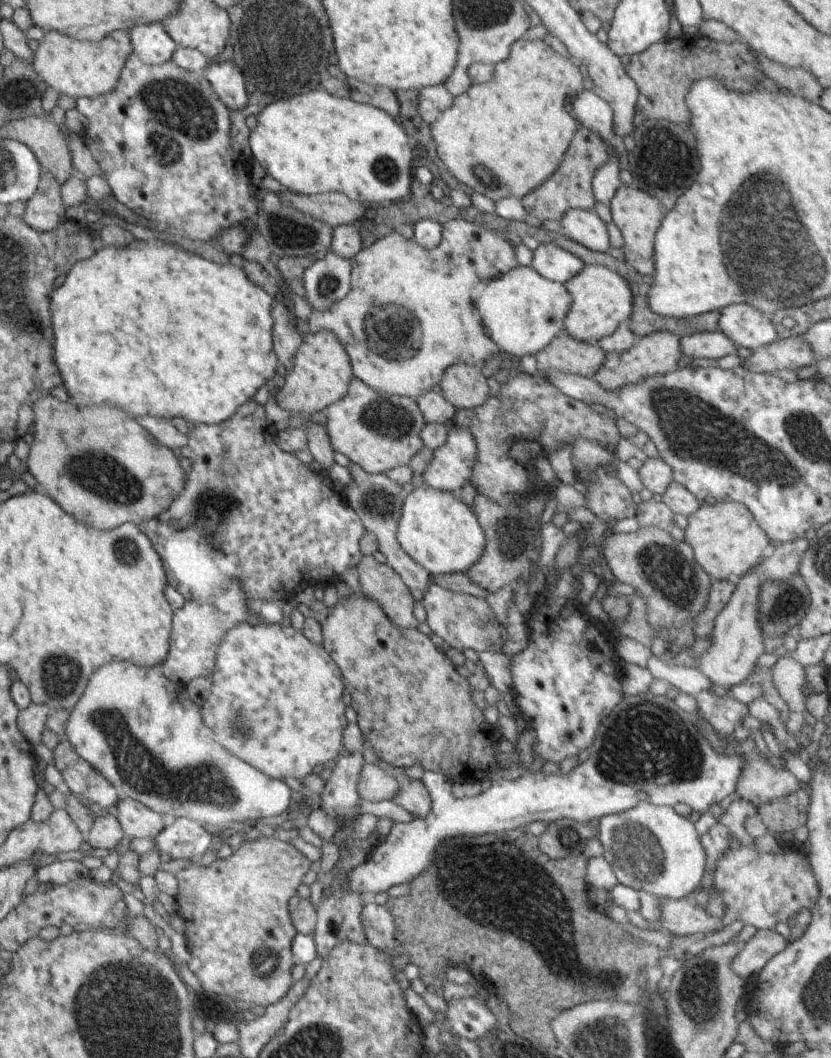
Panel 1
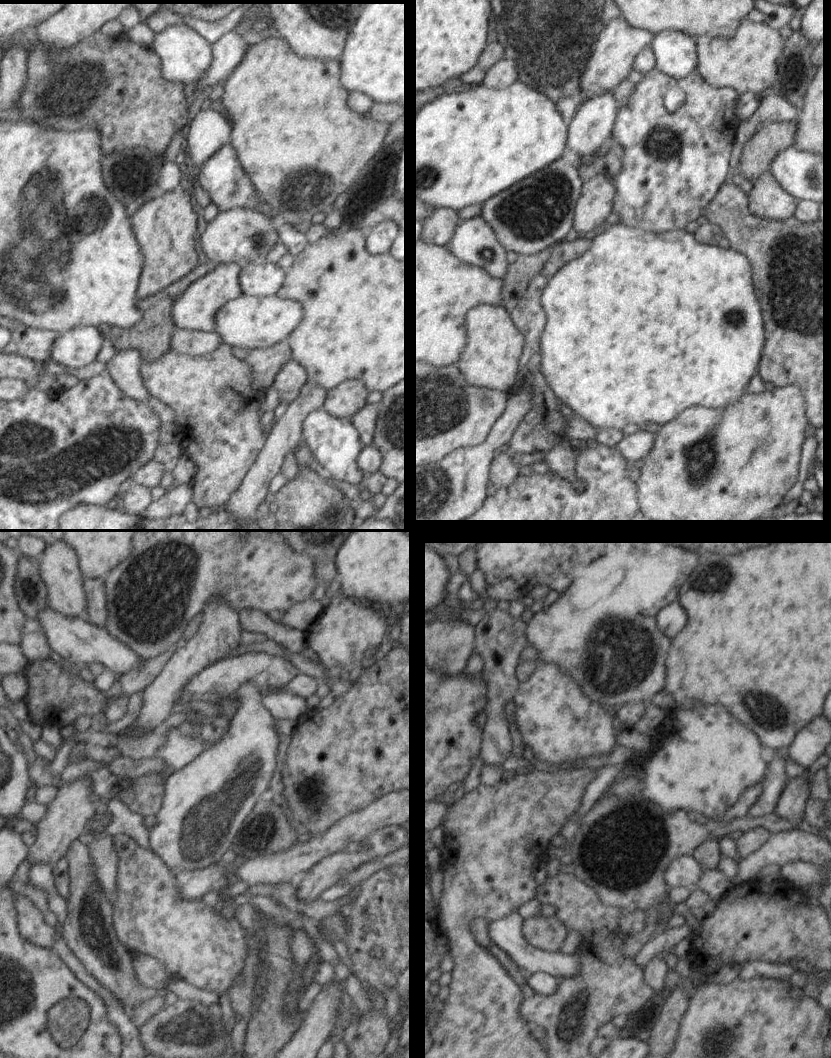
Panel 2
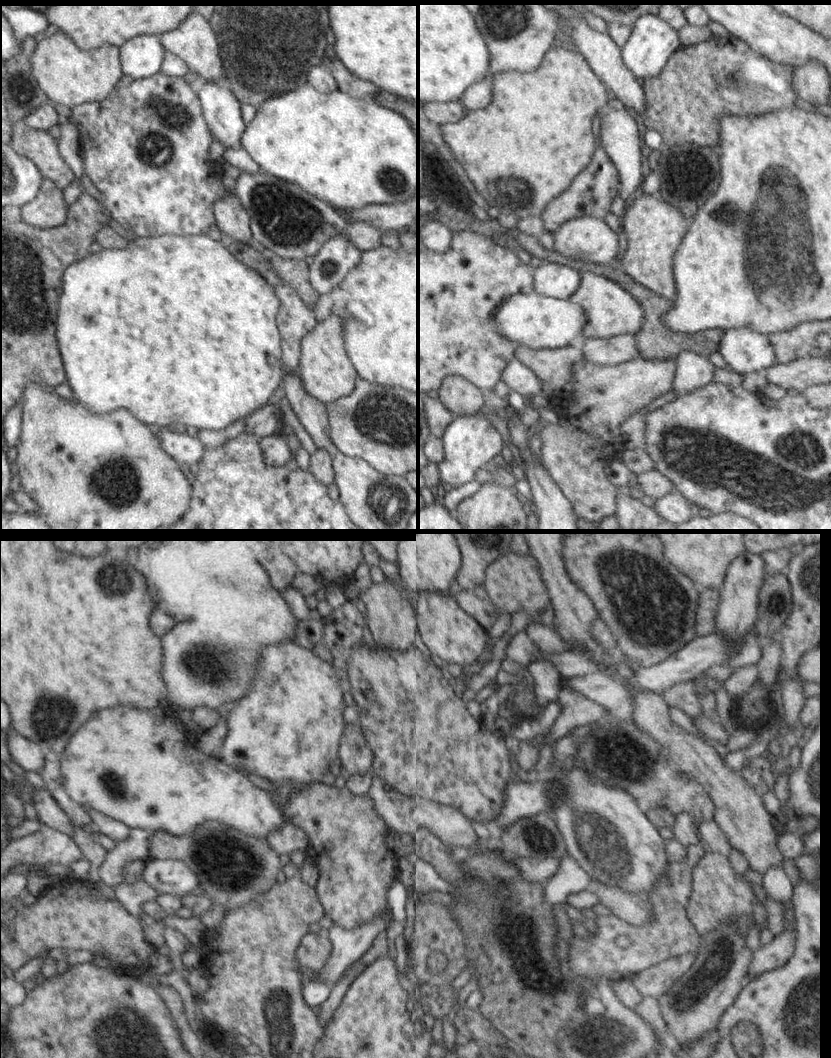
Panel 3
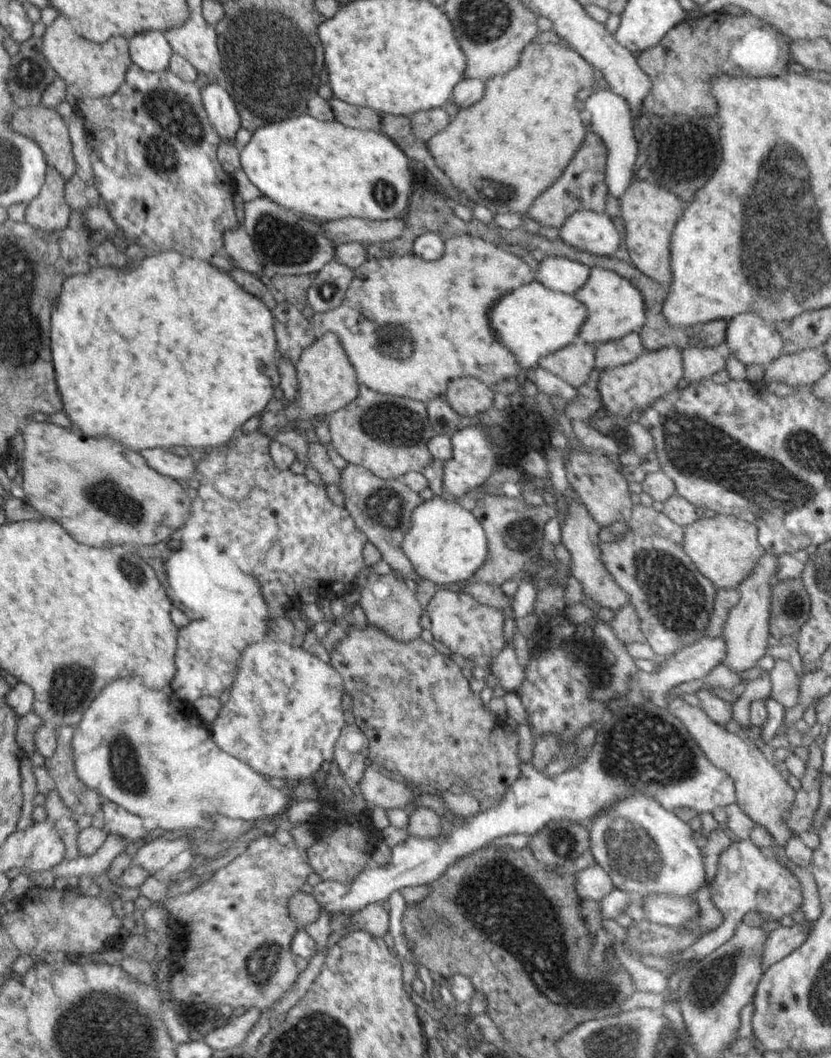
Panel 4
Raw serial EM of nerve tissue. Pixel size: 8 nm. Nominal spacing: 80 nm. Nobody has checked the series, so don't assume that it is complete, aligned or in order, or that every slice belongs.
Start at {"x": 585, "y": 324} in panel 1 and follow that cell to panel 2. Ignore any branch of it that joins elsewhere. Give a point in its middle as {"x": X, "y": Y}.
{"x": 194, "y": 311}

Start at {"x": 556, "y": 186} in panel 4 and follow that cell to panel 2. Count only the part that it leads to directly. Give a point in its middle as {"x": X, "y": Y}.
{"x": 222, "y": 177}

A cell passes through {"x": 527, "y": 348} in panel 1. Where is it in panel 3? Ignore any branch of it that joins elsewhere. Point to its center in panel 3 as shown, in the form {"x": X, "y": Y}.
{"x": 533, "y": 322}

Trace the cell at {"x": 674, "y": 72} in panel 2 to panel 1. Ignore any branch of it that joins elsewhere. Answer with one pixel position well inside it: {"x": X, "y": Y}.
{"x": 150, "y": 42}

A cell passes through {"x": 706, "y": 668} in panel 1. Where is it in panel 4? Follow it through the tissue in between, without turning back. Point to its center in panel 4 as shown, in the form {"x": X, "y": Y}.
{"x": 746, "y": 635}

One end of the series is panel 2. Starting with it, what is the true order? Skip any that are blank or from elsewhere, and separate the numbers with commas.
2, 3, 4, 1

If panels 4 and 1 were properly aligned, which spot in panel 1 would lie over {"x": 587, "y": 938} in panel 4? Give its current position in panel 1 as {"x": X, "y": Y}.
{"x": 589, "y": 925}

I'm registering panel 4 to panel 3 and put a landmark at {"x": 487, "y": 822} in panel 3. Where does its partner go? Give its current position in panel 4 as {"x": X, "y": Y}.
{"x": 505, "y": 823}

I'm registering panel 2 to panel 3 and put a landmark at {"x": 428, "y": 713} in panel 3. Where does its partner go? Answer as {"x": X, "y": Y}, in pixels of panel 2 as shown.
{"x": 379, "y": 710}

